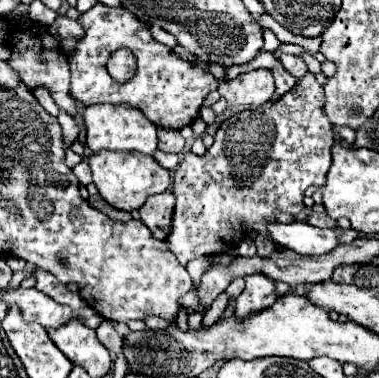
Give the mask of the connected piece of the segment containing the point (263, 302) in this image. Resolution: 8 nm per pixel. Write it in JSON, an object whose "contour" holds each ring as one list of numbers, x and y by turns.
{"contour":[[253,274,253,276,247,276,245,282,247,282,245,290,235,300,237,316,249,316,257,310,263,310,263,308,275,304,277,290,275,290,275,282,269,276]]}

